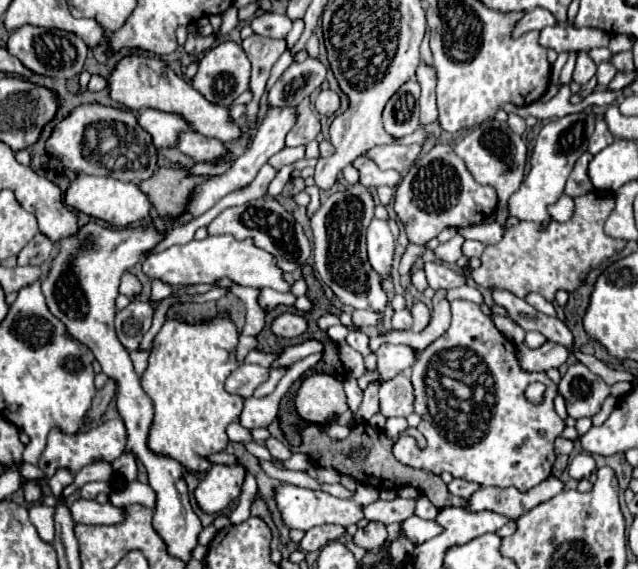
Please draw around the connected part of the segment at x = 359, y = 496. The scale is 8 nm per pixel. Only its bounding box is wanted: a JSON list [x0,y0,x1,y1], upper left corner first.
[276,484,379,530]

